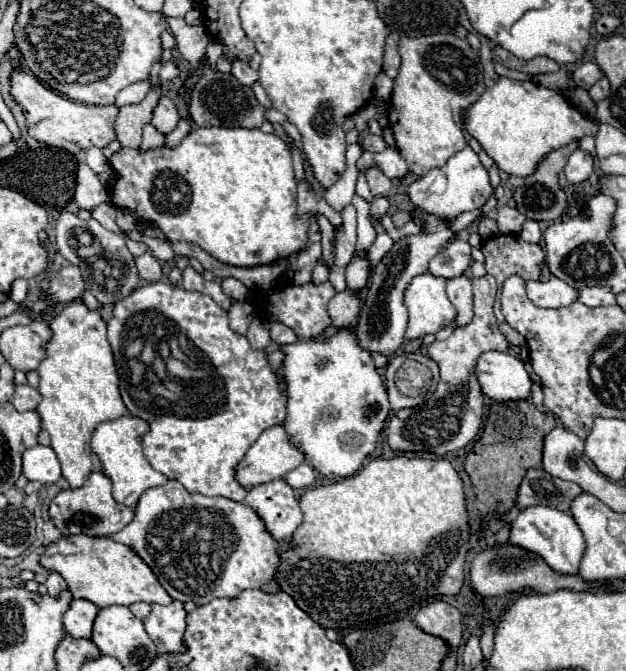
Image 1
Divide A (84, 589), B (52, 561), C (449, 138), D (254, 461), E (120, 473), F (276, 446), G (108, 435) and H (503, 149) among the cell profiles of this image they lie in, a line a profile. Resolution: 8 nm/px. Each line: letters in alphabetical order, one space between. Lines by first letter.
A B
C
D F
E G
H

